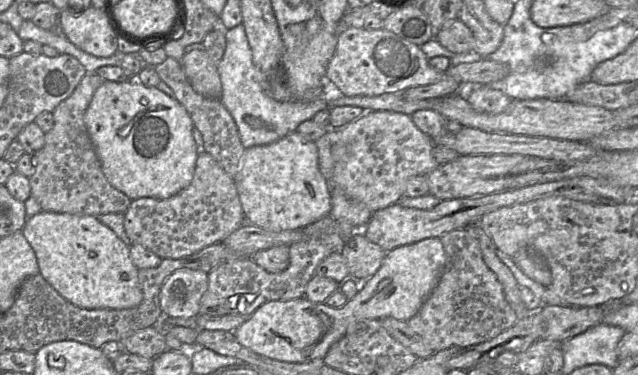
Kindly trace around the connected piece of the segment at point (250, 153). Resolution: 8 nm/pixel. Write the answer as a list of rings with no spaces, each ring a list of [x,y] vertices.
[[[297,131],[291,132],[288,135],[284,136],[283,138],[267,145],[258,145],[245,148],[241,166],[235,177],[235,181],[246,221],[267,231],[280,232],[285,230],[300,229],[309,224],[312,224],[313,222],[316,222],[322,217],[329,215],[331,210],[331,197],[330,197],[331,184],[320,172],[318,163],[317,145],[314,141],[305,140]]]

